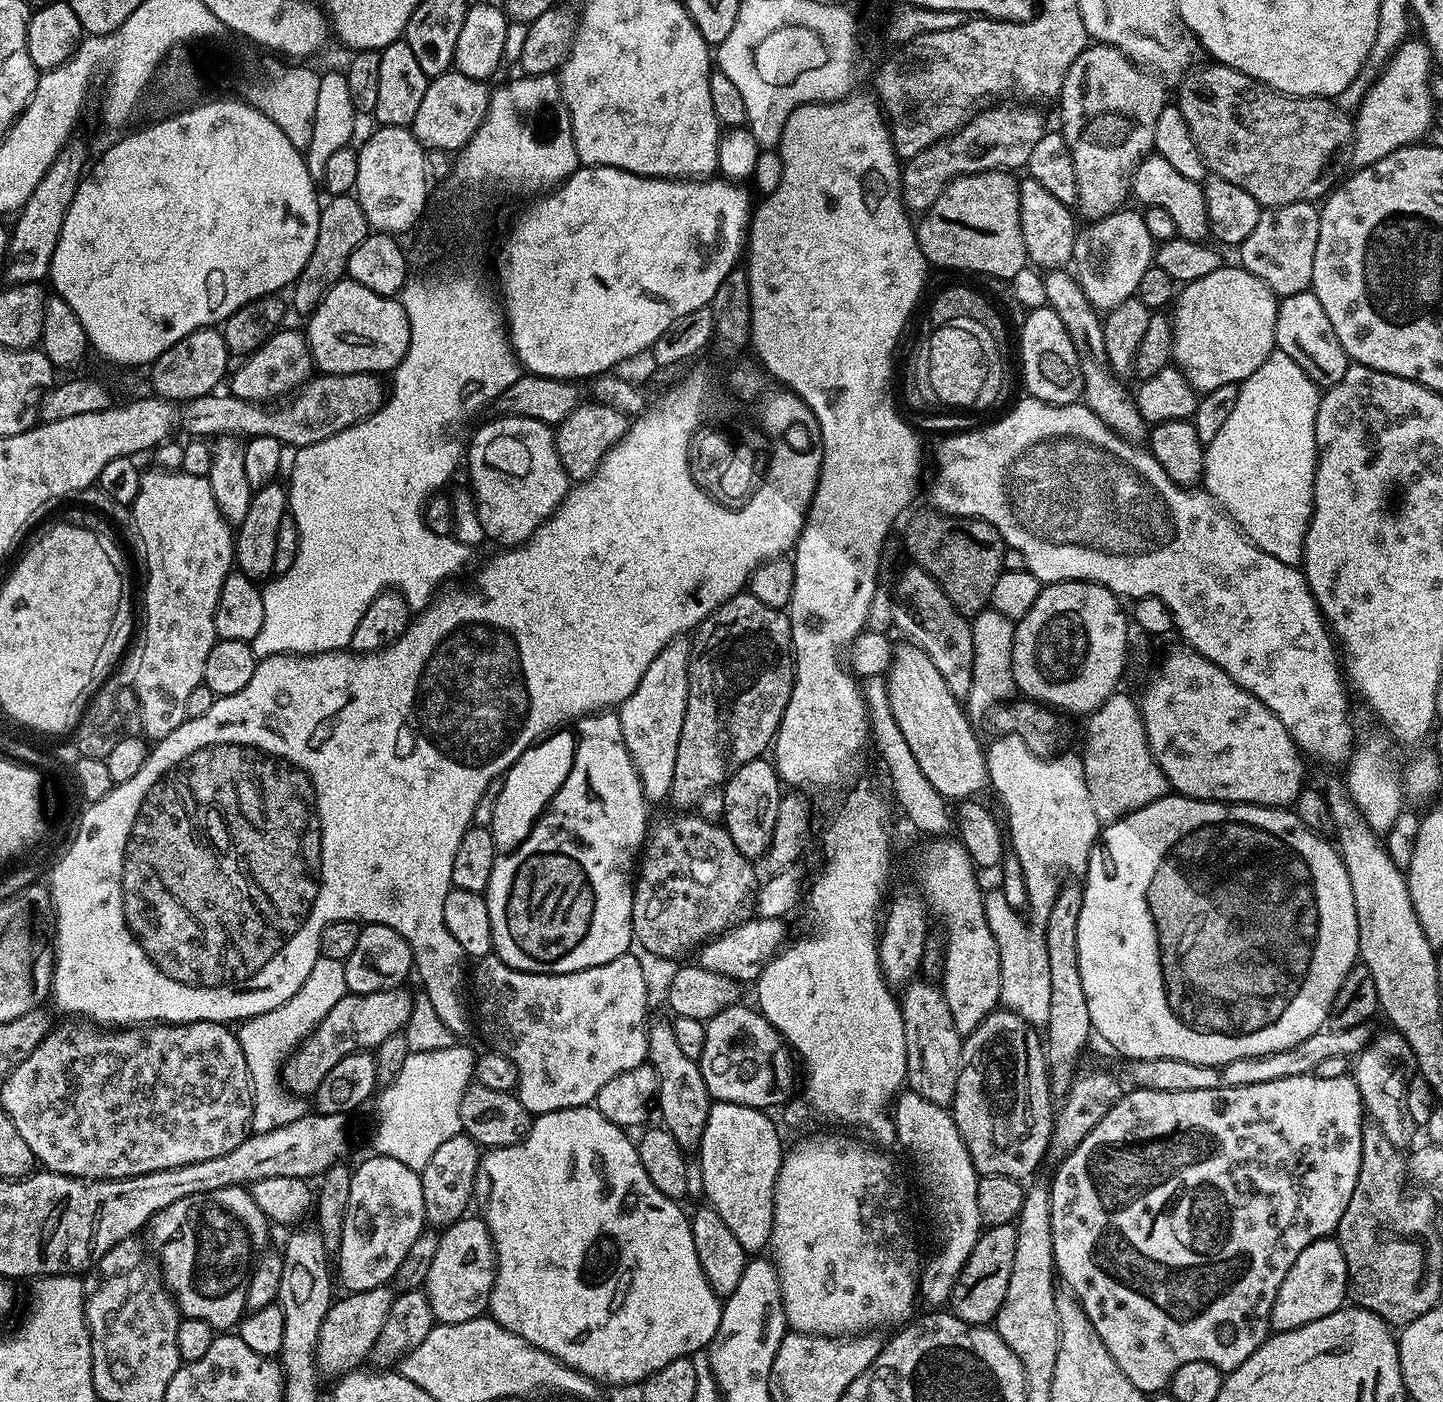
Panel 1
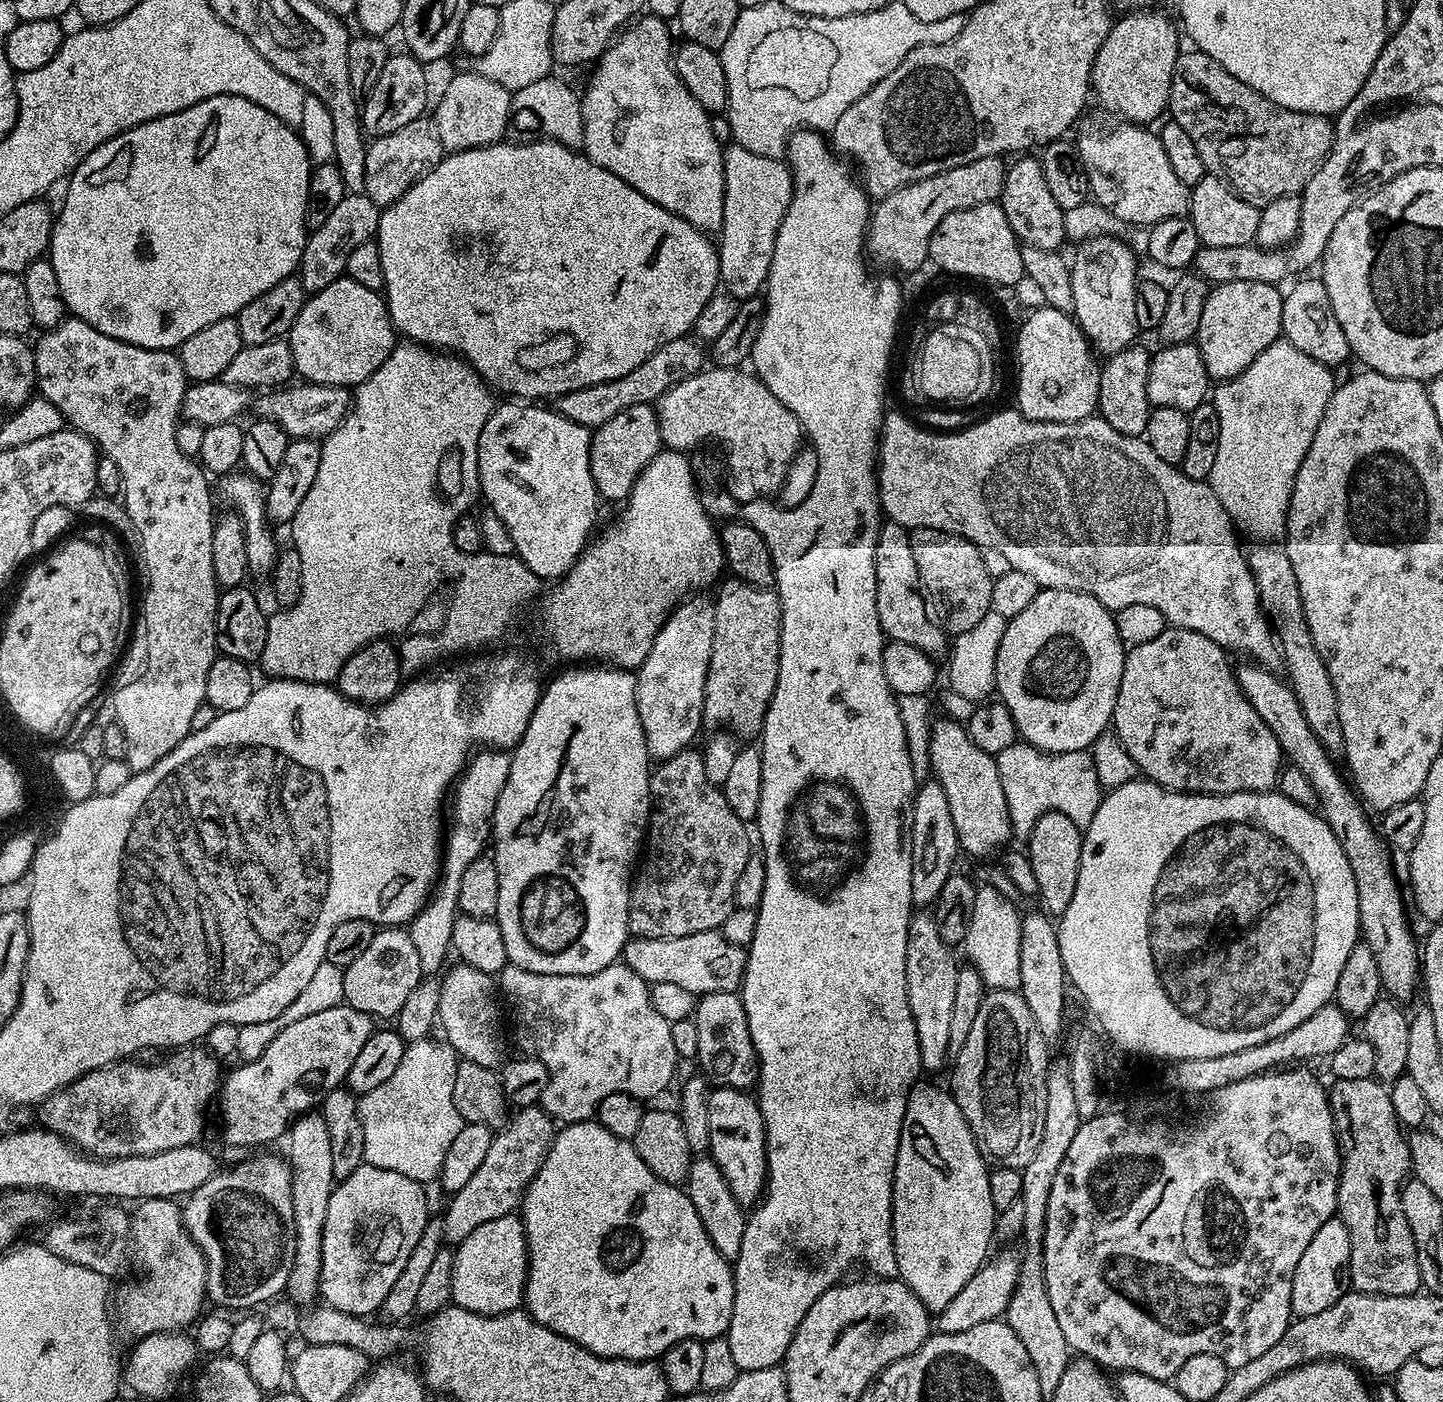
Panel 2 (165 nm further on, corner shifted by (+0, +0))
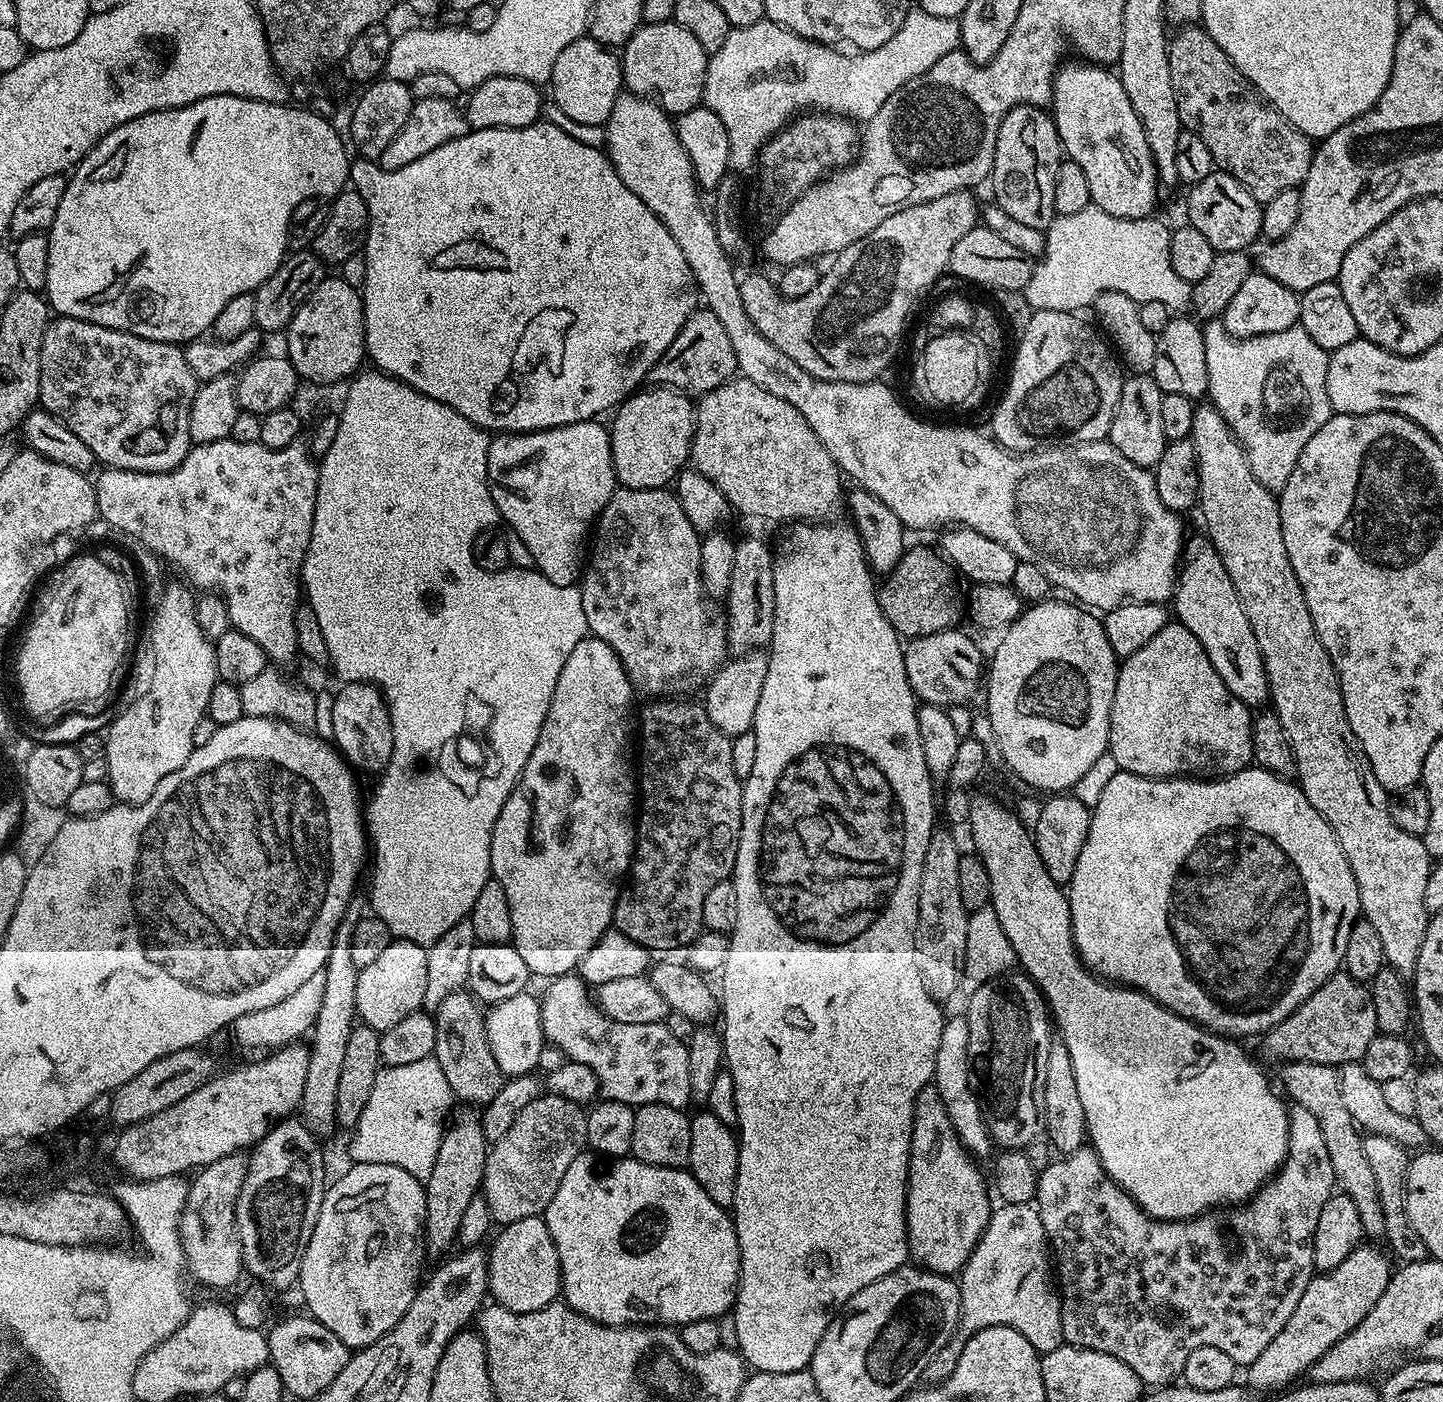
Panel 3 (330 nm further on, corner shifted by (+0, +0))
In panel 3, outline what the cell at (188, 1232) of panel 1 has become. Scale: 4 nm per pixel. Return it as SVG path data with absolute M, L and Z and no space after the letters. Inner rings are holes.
M285 1118L262 1137L248 1156L246 1178L236 1203L243 1271L269 1289L293 1287L299 1281L302 1258L326 1191L320 1144L303 1119Z

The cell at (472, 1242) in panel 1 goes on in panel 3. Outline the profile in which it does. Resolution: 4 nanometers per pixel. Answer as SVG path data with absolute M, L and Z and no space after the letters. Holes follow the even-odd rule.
M543 1215L510 1222L499 1231L495 1233L496 1249L491 1249L488 1262L491 1299L515 1312L533 1312L557 1303L562 1292L558 1250L554 1250L554 1238L550 1238Z

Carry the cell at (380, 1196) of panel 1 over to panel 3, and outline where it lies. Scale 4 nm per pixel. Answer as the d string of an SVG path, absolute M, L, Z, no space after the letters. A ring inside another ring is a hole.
M357 1164L351 1165L349 1172L344 1172L336 1181L327 1185L324 1197L322 1198L322 1210L318 1210L318 1222L314 1222L314 1234L310 1234L310 1242L306 1246L306 1254L302 1258L300 1267L300 1278L298 1289L304 1295L304 1304L307 1315L313 1316L334 1338L338 1338L350 1350L369 1348L378 1338L382 1338L410 1310L410 1302L414 1302L416 1290L422 1283L420 1276L420 1263L426 1260L426 1245L424 1242L424 1219L426 1218L426 1194L424 1184L414 1178L414 1174L406 1174L402 1166L390 1166L389 1164Z

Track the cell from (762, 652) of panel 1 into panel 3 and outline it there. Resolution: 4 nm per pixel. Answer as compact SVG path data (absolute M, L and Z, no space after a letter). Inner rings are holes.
M756 536L737 543L734 550L734 570L730 570L730 586L726 597L726 627L728 650L736 656L764 650L771 645L774 630L774 548Z

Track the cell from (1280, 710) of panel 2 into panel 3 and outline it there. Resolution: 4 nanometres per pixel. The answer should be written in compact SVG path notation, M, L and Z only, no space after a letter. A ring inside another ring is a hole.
M1189 535L1182 560L1174 593L1175 619L1184 624L1186 630L1190 630L1194 638L1198 638L1198 642L1202 642L1206 658L1210 658L1214 670L1218 670L1218 678L1226 682L1226 690L1230 690L1234 698L1238 698L1252 710L1267 705L1270 697L1262 650L1258 650L1258 638L1254 638L1254 630L1250 630L1250 618L1246 618L1246 610L1234 590L1234 582L1230 582L1230 574L1226 574L1226 566L1222 566L1218 550L1207 535Z

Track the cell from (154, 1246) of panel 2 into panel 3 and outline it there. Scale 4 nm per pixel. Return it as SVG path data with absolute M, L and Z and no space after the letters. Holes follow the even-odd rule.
M235 1152L226 1158L218 1158L218 1162L205 1164L191 1177L188 1185L188 1202L184 1206L184 1213L180 1215L180 1245L184 1251L187 1271L191 1275L193 1272L196 1276L217 1276L220 1280L226 1279L227 1276L241 1275L244 1263L236 1225L236 1203L247 1169L248 1156Z

